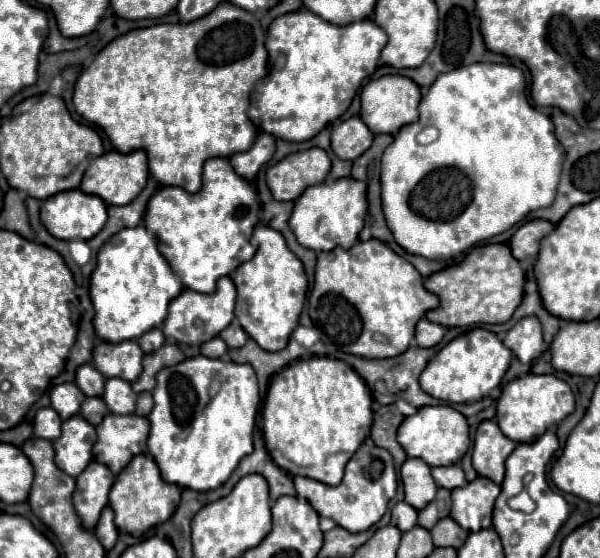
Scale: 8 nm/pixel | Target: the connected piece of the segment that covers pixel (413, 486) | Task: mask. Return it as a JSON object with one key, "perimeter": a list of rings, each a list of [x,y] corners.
{"perimeter":[[[409,457],[401,467],[401,481],[405,487],[405,501],[415,509],[423,509],[435,499],[437,485],[431,477],[431,467],[423,459]]]}

